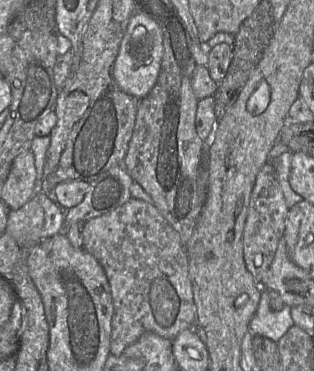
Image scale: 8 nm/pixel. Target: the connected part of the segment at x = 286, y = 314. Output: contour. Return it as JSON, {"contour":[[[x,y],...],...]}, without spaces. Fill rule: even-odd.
{"contour":[[[262,289],[258,309],[250,321],[249,328],[253,334],[270,338],[276,343],[294,325],[288,305],[280,311],[273,311],[269,305],[268,289]]]}

